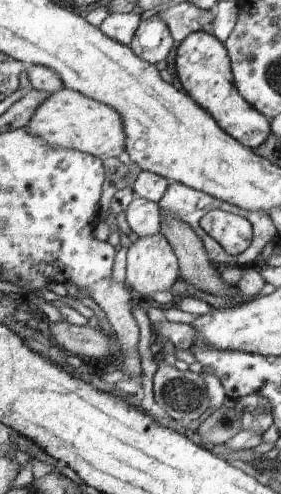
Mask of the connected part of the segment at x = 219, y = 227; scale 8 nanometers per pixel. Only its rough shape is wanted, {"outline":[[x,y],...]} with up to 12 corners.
{"outline":[[210,210],[201,225],[230,256],[248,250],[253,223]]}

